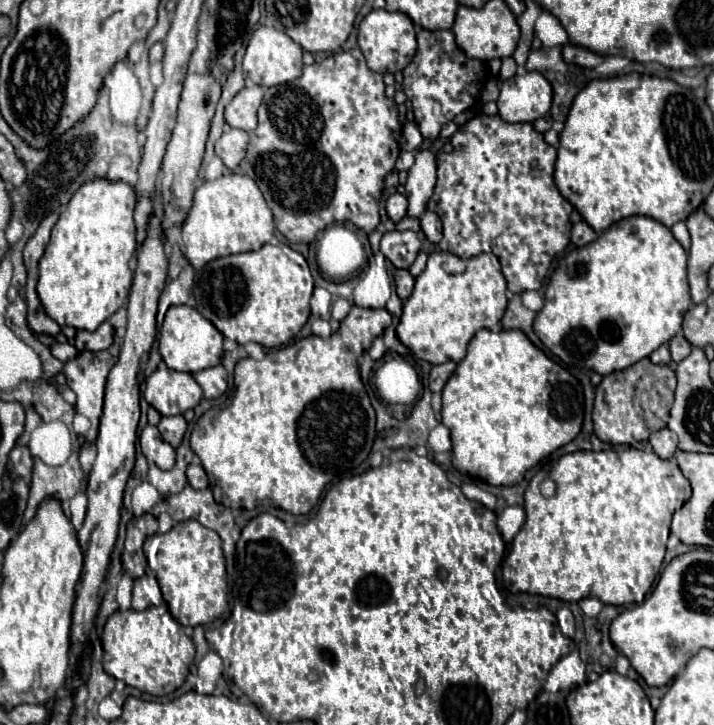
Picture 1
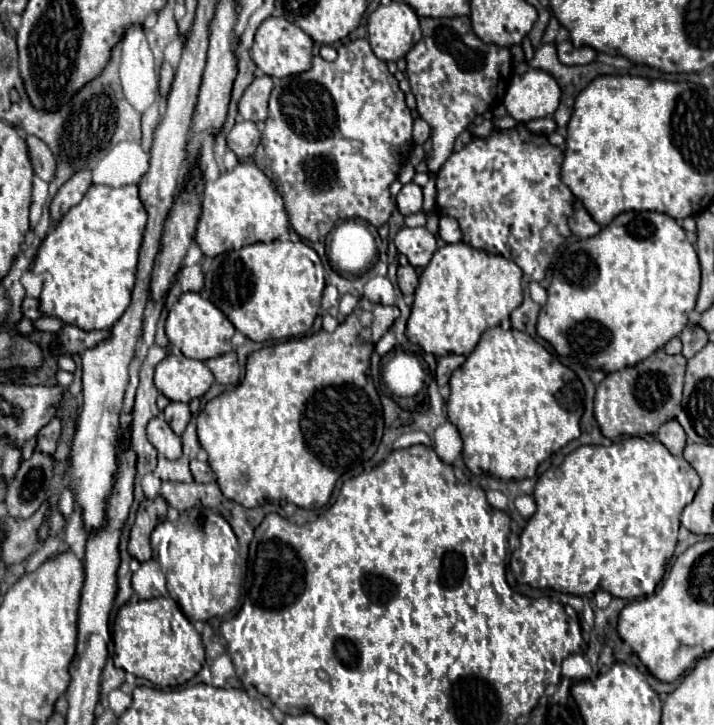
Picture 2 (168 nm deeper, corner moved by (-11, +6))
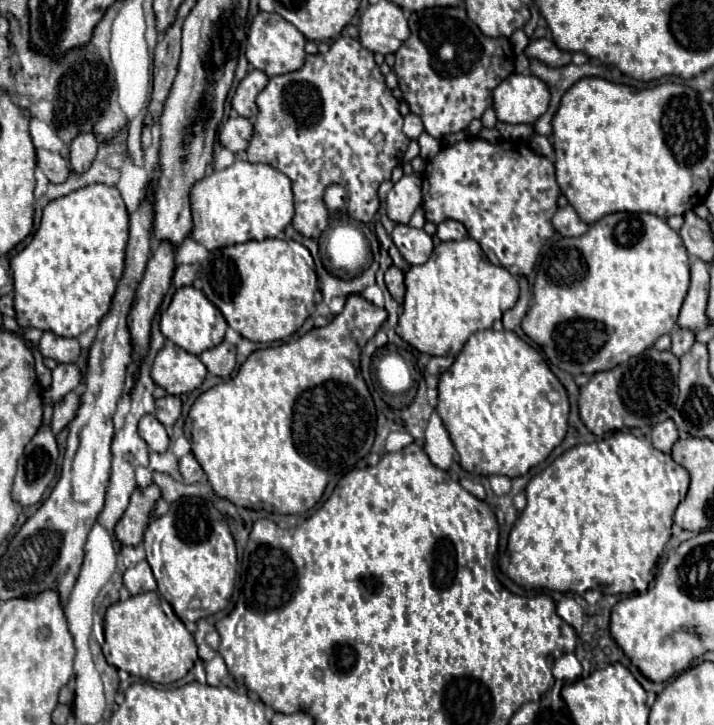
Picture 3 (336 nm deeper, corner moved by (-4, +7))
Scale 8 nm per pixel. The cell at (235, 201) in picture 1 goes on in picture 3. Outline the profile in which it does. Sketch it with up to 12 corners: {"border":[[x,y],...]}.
{"border":[[236,159],[192,187],[192,239],[278,237],[292,181]]}

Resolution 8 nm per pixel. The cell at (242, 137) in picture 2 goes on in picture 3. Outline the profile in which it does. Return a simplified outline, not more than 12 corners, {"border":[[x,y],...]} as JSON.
{"border":[[232,115],[218,139],[232,153],[248,149],[252,123]]}

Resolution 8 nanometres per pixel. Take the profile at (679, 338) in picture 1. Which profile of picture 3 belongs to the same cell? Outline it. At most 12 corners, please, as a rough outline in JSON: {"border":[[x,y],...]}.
{"border":[[672,329],[672,353],[684,355],[694,345],[694,333]]}

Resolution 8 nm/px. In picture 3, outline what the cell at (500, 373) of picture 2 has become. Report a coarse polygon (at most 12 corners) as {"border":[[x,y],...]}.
{"border":[[476,331],[440,377],[460,465],[526,475],[568,397],[512,331]]}

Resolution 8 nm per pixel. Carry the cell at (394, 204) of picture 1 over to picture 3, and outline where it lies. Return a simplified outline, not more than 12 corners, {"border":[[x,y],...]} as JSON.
{"border":[[404,175],[386,197],[396,223],[410,221],[422,201],[422,177]]}

